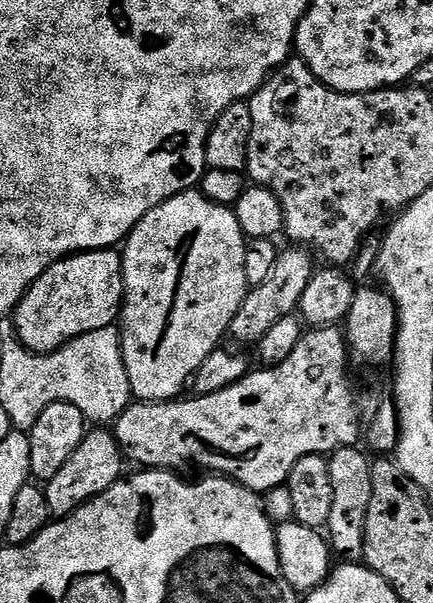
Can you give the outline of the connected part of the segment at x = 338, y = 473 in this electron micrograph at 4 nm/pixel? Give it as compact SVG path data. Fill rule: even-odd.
M356 446L339 448L337 452L328 456L330 478L334 485L334 503L330 509L326 539L333 553L344 562L363 561L366 542L366 510L370 510L370 497L374 495L373 461L367 460L359 452L360 450Z

